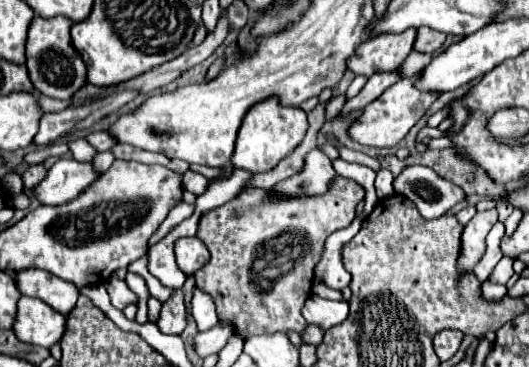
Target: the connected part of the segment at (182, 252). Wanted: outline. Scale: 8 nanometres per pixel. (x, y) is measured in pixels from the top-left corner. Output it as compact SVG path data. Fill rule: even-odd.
M198 237L178 239L174 245L174 251L176 251L176 263L186 275L196 273L202 265L210 261L210 251Z

